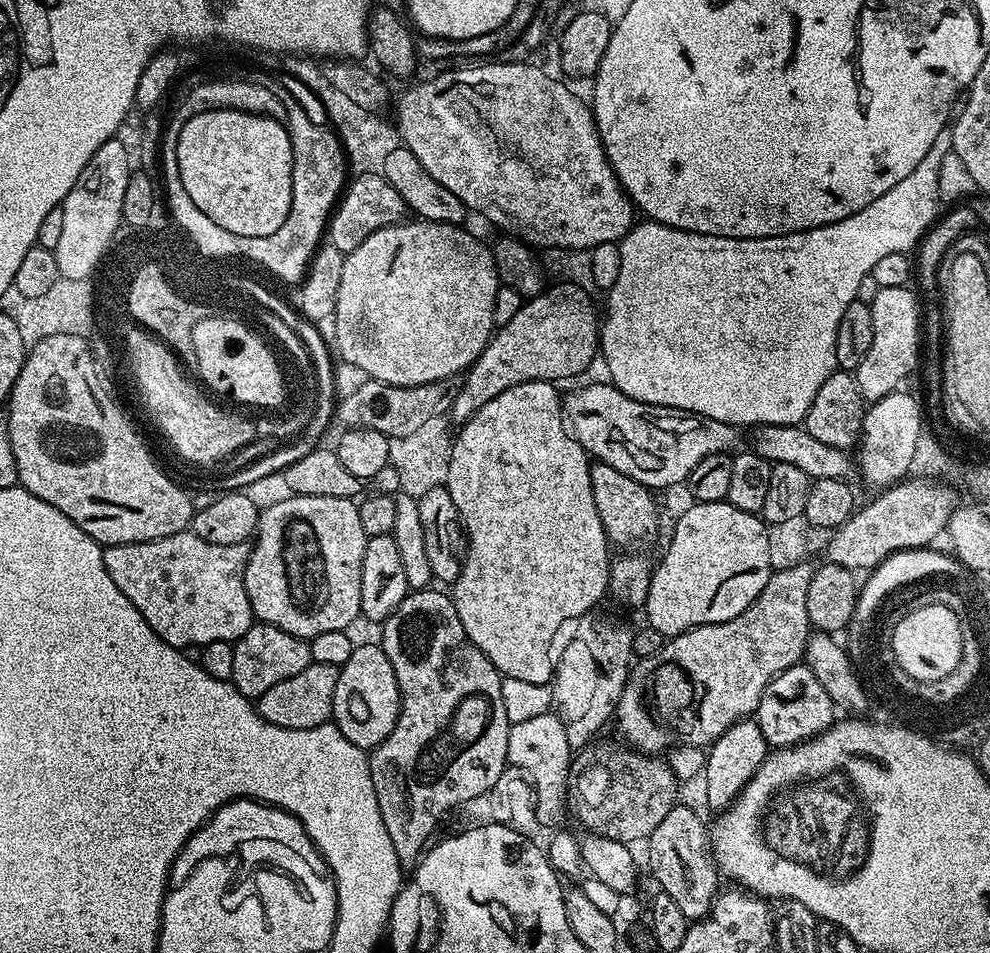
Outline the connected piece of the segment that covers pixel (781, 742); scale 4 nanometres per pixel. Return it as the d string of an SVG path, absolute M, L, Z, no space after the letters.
M801 662L782 670L762 690L762 698L754 713L756 725L762 730L762 738L773 749L791 748L803 740L811 740L826 731L834 723L834 705L830 694L822 690L822 682L814 678L807 664Z

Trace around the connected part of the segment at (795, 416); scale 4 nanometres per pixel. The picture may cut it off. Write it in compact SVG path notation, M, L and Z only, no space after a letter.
M945 130L934 138L934 146L930 146L930 154L898 182L898 186L890 186L882 198L874 198L870 206L862 206L858 214L850 214L850 218L842 218L842 222L834 222L826 226L818 226L801 232L791 232L781 236L766 238L726 238L725 236L707 236L701 232L687 232L660 224L656 220L645 219L644 224L633 223L628 233L618 241L622 254L622 267L618 269L618 282L607 289L608 305L602 308L600 320L599 355L604 356L604 364L608 367L607 379L622 394L634 398L650 406L677 408L683 412L693 412L709 416L711 420L721 420L737 426L759 426L762 424L800 424L810 410L810 402L818 395L822 382L837 371L836 339L838 338L838 322L842 322L842 314L850 302L854 302L858 294L858 285L864 276L872 275L874 265L886 254L895 252L911 253L923 241L925 232L936 223L942 212L942 201L938 194L938 166L942 166L942 158L952 151L951 131Z

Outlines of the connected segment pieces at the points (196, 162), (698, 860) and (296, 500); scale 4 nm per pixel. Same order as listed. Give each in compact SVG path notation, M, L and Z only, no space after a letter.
M215 108L200 114L194 114L193 124L188 124L186 138L180 142L180 172L186 174L191 196L204 207L204 212L214 214L226 227L233 228L234 232L268 232L276 228L282 219L284 208L288 207L288 142L284 132L280 132L281 121L275 116L255 116L249 112L241 112L238 108Z
M684 802L677 803L676 807L662 818L662 823L654 834L650 834L646 841L648 847L648 868L657 880L659 891L670 894L682 914L690 922L701 920L712 908L712 901L718 895L716 880L718 870L710 855L710 844L706 839L706 820L699 816L692 808L687 808Z
M291 494L285 497L285 500L274 501L268 509L265 507L256 524L244 575L252 615L261 624L278 626L278 630L286 630L286 634L294 634L307 641L329 630L351 629L351 624L361 619L362 558L368 541L368 535L362 530L362 521L358 518L358 507L346 498Z

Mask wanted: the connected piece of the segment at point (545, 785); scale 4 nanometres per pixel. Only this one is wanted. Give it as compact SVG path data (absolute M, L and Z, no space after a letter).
M547 712L511 725L507 734L507 756L509 765L523 771L530 781L539 822L557 827L566 816L568 774L572 761L572 749L557 715Z

